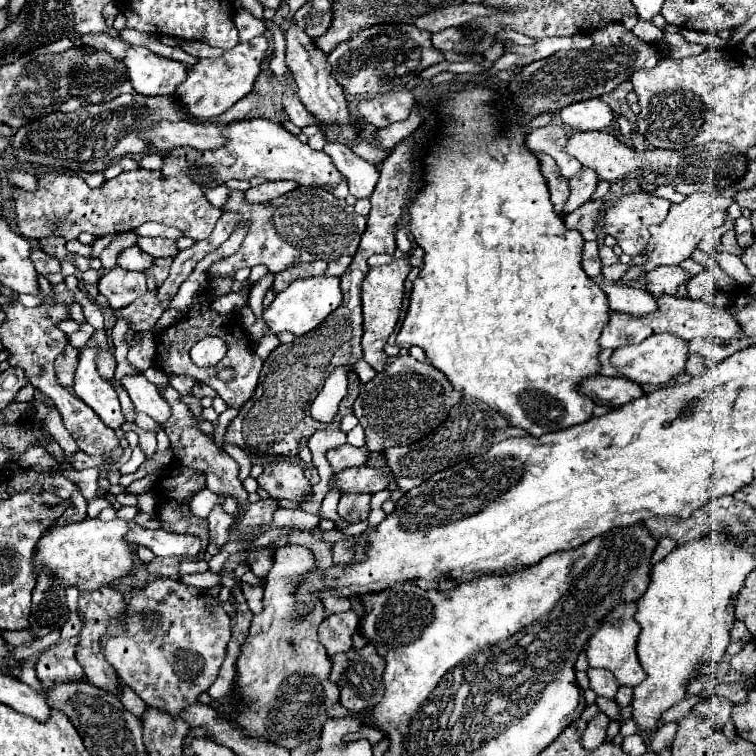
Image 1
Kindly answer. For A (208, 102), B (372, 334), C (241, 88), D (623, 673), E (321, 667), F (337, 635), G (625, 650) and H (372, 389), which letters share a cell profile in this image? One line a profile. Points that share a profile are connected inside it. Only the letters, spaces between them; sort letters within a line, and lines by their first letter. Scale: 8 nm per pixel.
A C
B
D G
E
F
H

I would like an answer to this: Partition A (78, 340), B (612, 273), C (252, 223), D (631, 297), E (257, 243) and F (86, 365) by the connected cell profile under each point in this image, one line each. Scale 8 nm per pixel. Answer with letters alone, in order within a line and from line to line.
A
B
C E
D
F

